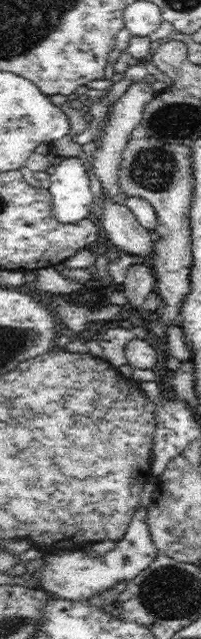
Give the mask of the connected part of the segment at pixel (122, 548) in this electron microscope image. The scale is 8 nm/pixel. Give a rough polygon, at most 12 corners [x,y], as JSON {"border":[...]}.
{"border":[[138,508],[105,556],[44,554],[38,587],[87,600],[131,581],[159,554]]}

